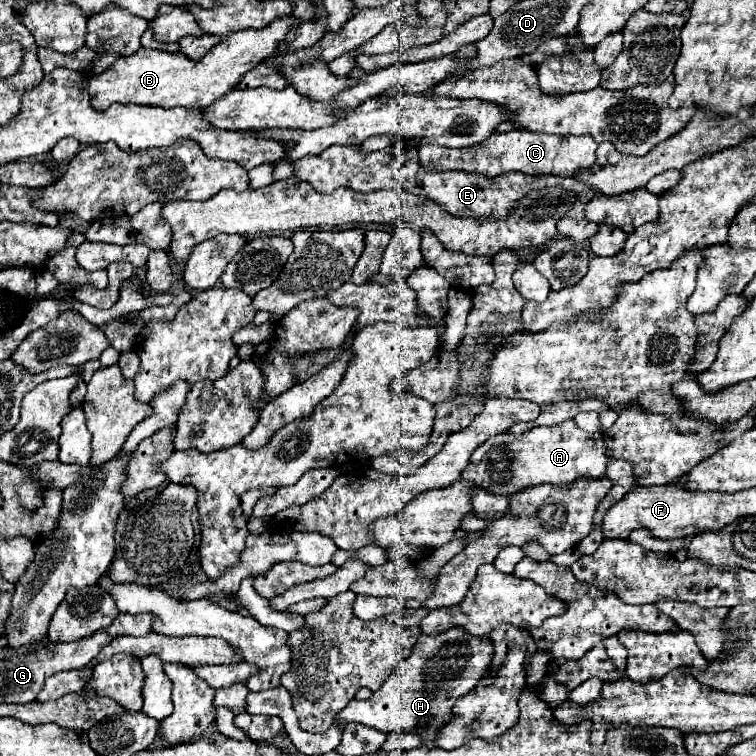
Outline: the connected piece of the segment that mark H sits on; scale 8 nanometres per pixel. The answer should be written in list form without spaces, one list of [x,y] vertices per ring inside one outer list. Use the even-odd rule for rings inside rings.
[[[461,627],[443,631],[441,635],[425,635],[409,657],[405,657],[393,673],[387,677],[383,687],[373,693],[367,701],[353,699],[339,715],[337,721],[357,721],[377,731],[405,731],[421,737],[421,743],[433,747],[433,735],[449,721],[453,703],[469,693],[491,663],[493,641],[489,637],[477,639]]]

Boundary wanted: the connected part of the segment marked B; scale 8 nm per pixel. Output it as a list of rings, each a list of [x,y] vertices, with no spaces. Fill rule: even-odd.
[[[295,17],[275,19],[271,25],[263,29],[245,29],[237,31],[219,45],[215,45],[201,61],[191,61],[183,53],[167,53],[159,49],[141,47],[135,55],[127,55],[117,59],[111,67],[107,67],[99,75],[89,77],[89,95],[91,107],[97,111],[105,111],[113,103],[123,105],[151,105],[151,107],[189,107],[189,109],[205,109],[221,95],[235,89],[241,77],[251,71],[259,61],[273,57],[277,51],[277,43],[285,39],[289,29],[299,23]]]

